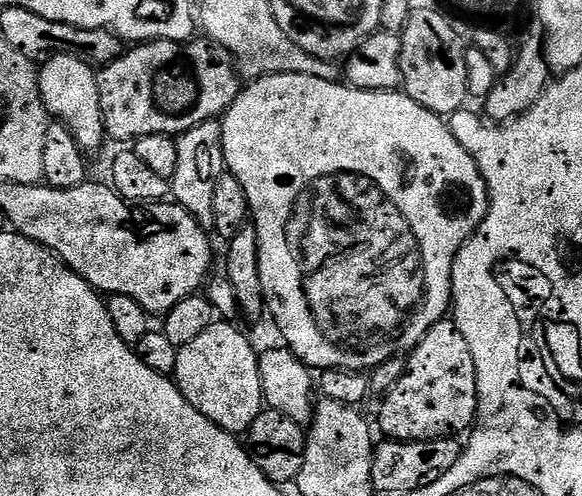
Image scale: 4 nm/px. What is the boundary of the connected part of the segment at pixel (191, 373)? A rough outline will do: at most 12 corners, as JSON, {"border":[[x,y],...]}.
{"border":[[230,320],[178,347],[172,381],[242,436],[264,409],[259,351]]}

